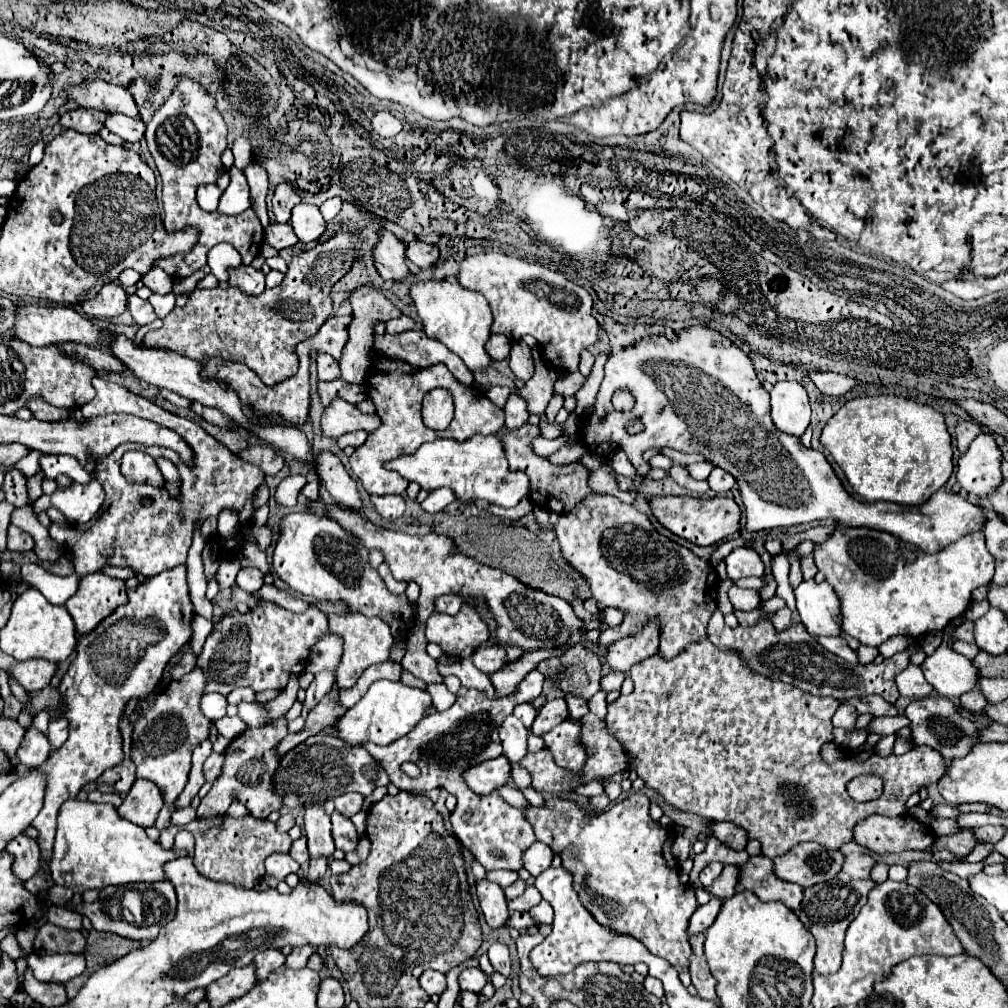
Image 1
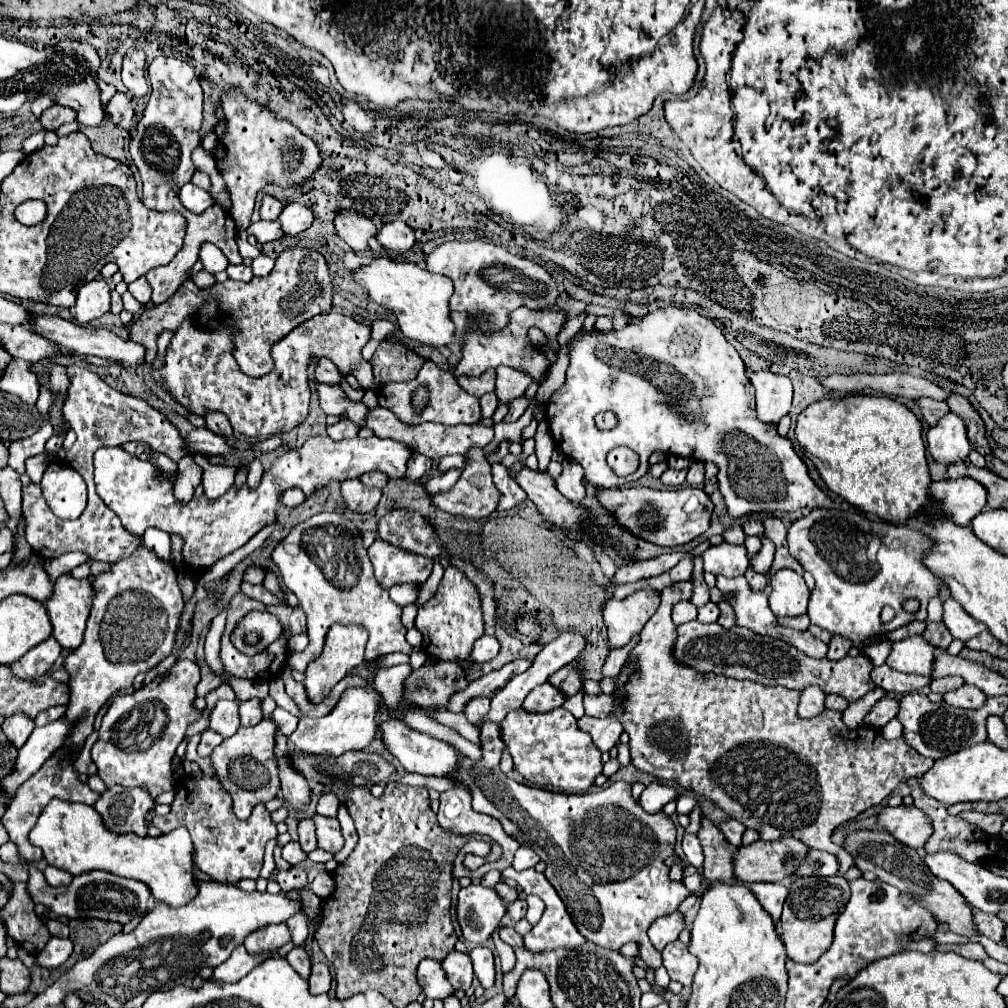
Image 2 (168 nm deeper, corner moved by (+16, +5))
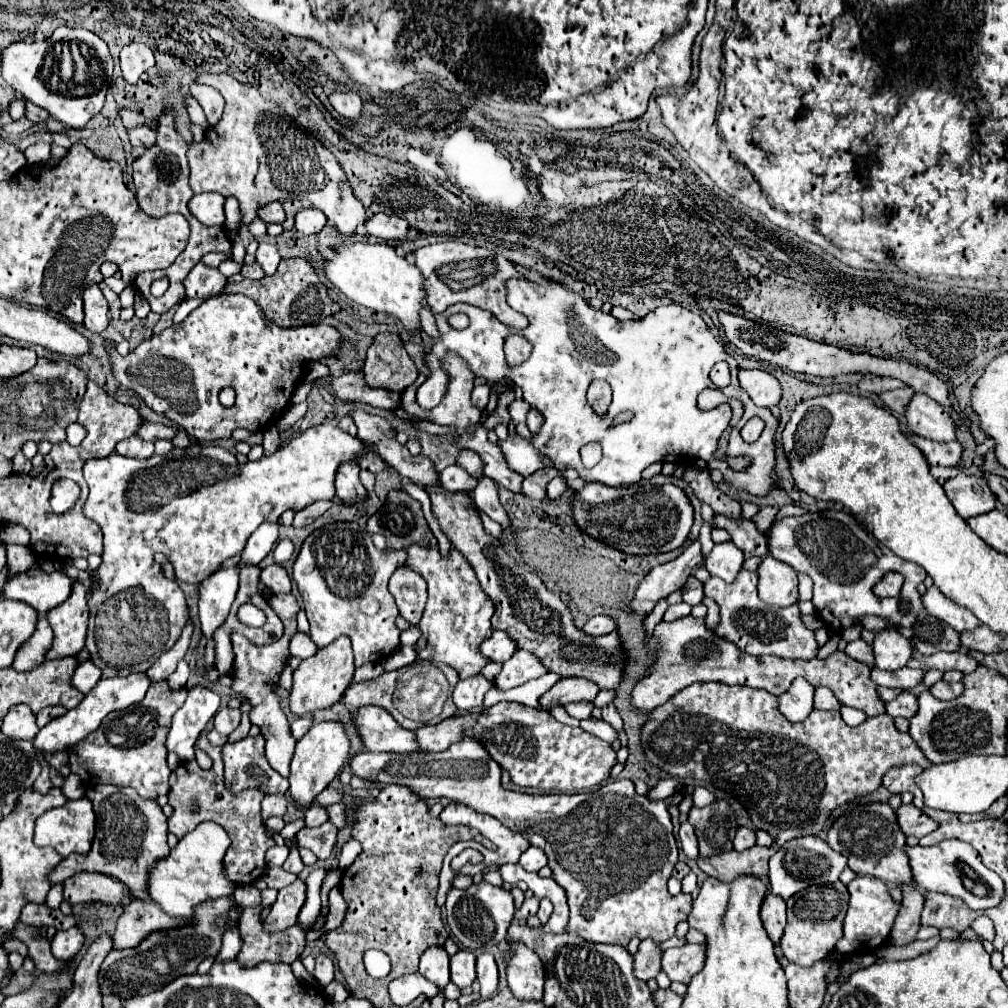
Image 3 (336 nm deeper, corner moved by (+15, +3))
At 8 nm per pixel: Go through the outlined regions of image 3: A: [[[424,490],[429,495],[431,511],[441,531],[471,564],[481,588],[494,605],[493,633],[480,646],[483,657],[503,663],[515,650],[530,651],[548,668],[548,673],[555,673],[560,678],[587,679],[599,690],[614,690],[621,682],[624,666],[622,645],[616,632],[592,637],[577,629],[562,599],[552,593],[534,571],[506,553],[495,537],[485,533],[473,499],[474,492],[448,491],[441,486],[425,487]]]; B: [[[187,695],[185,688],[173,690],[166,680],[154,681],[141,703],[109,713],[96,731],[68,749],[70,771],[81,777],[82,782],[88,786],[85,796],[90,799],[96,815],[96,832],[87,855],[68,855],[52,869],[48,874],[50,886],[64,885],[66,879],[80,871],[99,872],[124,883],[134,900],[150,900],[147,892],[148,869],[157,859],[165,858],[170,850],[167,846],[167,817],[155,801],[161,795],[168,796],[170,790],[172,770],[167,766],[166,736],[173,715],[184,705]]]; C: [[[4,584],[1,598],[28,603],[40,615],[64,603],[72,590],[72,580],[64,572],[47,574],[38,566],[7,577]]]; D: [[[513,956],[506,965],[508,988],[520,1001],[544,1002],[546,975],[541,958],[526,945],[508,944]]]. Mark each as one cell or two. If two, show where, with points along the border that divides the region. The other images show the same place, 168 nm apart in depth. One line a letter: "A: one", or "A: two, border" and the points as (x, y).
A: two, border (493, 630), (502, 630), (512, 640), (517, 649)
B: two, border (88, 786), (97, 783), (129, 786), (142, 796), (154, 799)
C: one
D: one

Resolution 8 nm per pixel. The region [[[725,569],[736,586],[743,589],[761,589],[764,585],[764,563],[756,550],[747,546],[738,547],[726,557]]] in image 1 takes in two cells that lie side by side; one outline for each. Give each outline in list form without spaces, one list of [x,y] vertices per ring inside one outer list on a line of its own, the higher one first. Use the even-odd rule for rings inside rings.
[[[748,545],[732,550],[725,563],[727,575],[734,581],[744,577],[763,577],[765,572],[764,563],[758,552]]]
[[[744,577],[735,581],[735,585],[743,589],[761,589],[764,585],[763,577]]]

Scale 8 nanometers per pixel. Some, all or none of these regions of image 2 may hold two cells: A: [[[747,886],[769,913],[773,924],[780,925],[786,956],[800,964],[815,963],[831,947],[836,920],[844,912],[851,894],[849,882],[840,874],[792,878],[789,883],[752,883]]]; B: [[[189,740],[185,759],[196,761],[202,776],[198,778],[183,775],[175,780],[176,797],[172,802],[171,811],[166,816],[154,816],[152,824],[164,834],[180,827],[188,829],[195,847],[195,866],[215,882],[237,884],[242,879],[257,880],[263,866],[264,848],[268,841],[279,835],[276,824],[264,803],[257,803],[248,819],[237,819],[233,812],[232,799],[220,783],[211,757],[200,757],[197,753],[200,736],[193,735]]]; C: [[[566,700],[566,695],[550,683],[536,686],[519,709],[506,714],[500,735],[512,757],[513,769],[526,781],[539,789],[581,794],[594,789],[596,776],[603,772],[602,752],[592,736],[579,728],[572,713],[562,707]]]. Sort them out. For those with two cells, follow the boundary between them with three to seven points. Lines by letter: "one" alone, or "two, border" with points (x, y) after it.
A: two, border (788, 883), (788, 891), (783, 902), (779, 923)
B: one
C: two, border (521, 707), (534, 712), (546, 712), (552, 708), (561, 707)

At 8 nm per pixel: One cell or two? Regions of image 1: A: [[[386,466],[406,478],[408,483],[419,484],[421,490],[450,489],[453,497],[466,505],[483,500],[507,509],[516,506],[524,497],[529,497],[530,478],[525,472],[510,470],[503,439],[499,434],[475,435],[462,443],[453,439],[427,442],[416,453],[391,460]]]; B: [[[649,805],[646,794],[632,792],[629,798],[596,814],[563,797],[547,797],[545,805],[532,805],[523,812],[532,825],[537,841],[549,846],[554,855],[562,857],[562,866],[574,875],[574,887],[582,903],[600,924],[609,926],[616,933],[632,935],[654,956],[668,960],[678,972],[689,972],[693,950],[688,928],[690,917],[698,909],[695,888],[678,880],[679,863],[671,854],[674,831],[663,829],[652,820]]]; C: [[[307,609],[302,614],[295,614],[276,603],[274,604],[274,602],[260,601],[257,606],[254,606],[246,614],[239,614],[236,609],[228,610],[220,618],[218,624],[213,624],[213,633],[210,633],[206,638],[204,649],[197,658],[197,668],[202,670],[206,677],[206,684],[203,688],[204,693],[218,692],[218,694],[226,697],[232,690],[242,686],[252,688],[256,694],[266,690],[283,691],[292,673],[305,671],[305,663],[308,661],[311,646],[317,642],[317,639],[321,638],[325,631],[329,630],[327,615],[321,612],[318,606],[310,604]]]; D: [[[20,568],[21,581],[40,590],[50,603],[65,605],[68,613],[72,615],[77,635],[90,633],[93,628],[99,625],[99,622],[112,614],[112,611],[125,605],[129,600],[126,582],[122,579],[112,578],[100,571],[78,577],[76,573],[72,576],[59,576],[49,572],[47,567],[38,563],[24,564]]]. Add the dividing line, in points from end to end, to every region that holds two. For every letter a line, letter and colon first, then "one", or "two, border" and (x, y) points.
A: one
B: one
C: one
D: two, border (80, 577), (75, 592), (65, 604)

